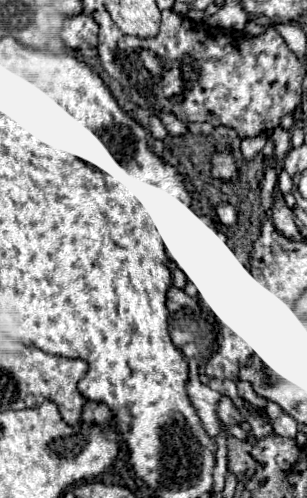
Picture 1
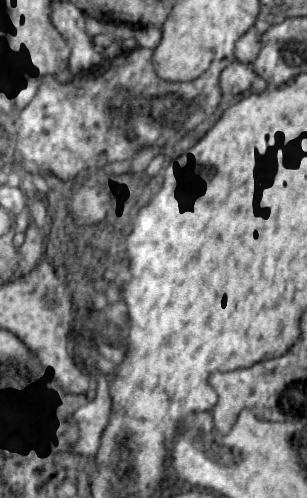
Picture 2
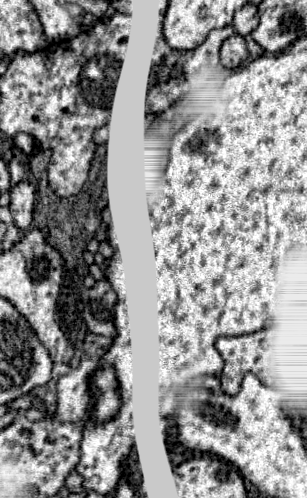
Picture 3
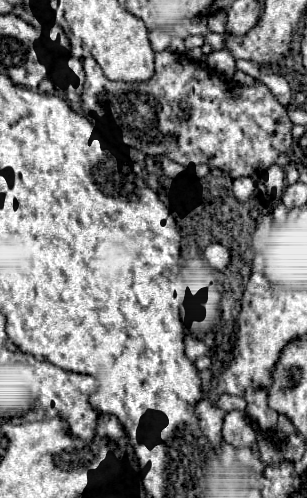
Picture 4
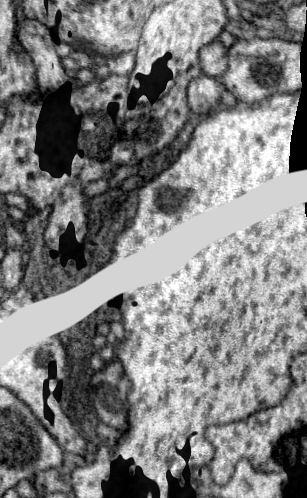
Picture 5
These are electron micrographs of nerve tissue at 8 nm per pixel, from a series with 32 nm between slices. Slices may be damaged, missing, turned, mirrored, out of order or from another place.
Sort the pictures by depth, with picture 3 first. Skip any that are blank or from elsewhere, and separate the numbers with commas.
3, 5, 2, 1, 4

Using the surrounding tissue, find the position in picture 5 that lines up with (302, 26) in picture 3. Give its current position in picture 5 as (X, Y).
(278, 80)

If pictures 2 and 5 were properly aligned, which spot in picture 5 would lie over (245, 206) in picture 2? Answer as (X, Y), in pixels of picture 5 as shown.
(235, 257)

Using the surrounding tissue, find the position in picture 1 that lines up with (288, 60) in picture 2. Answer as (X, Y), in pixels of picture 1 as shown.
(24, 22)

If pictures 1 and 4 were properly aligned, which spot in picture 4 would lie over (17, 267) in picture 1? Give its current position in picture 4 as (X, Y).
(30, 279)

